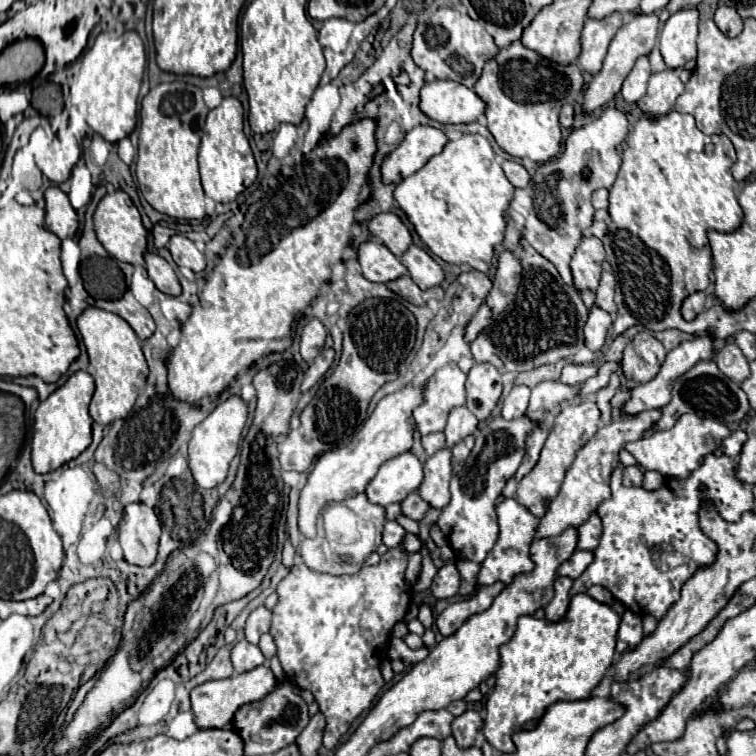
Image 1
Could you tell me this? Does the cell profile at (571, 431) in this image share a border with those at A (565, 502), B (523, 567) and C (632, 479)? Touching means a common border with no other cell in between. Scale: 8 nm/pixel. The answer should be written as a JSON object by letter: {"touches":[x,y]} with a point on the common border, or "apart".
{"A":{"touches":[566,471]},"B":{"touches":[527,508]},"C":"apart"}

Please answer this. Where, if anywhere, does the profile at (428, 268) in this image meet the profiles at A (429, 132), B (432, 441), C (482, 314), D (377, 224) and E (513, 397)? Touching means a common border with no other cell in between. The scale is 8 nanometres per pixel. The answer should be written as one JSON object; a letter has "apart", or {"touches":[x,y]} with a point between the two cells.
{"A":"apart","B":"apart","C":"apart","D":{"touches":[404,252]},"E":"apart"}

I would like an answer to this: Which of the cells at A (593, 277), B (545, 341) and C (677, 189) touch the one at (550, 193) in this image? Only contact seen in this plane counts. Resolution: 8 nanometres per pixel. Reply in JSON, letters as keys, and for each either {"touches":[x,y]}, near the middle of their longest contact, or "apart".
{"A":{"touches":[570,262]},"B":{"touches":[550,263]},"C":{"touches":[618,170]}}

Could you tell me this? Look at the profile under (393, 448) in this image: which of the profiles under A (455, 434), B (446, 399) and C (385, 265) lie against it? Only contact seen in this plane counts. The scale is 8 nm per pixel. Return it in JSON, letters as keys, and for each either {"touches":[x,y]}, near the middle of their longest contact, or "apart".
{"A":"apart","B":{"touches":[418,406]},"C":"apart"}

